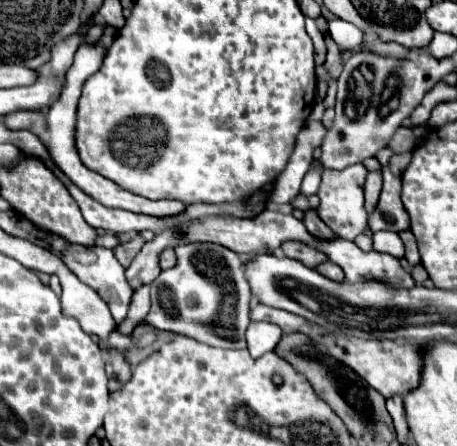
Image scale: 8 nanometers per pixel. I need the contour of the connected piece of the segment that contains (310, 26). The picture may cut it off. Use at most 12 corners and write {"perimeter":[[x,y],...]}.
{"perimeter":[[312,18],[306,20],[308,36],[314,42],[314,62],[322,66],[326,60],[324,36]]}

